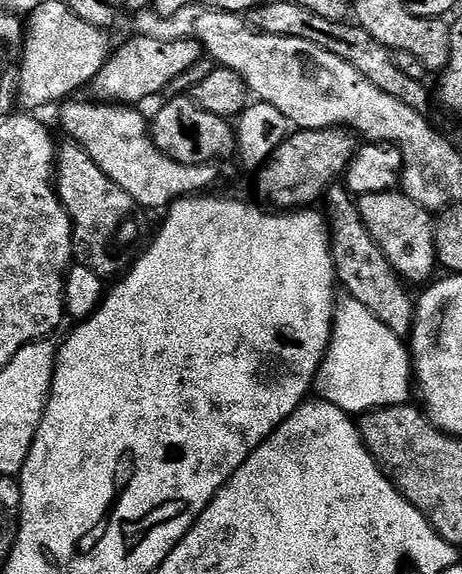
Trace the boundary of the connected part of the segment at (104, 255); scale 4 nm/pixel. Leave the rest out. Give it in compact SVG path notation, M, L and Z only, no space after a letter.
M60 143L57 148L54 181L63 209L71 219L71 250L74 259L89 266L89 270L101 277L122 277L138 260L145 247L143 235L147 228L143 225L144 213L138 202L129 198L129 194L125 194L117 182L108 178L105 170L101 170L101 166L89 158L80 144L66 143Z

